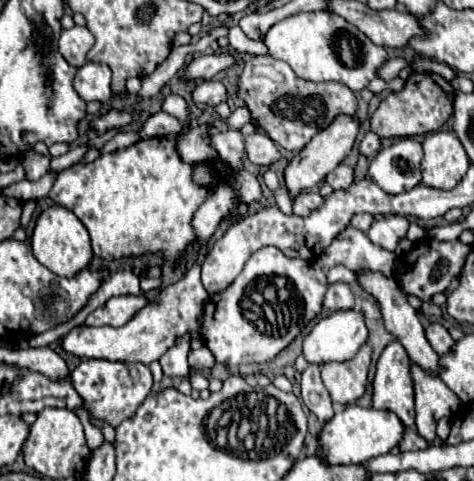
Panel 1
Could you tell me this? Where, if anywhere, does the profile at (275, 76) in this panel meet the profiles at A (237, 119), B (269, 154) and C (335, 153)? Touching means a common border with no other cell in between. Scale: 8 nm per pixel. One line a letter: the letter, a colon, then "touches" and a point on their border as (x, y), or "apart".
A: touches (250, 111)
B: touches (270, 138)
C: touches (323, 129)

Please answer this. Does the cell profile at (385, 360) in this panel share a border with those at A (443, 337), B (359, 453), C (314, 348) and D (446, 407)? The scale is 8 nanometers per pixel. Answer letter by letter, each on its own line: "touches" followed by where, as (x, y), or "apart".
A: apart
B: touches (391, 411)
C: apart
D: touches (413, 395)

